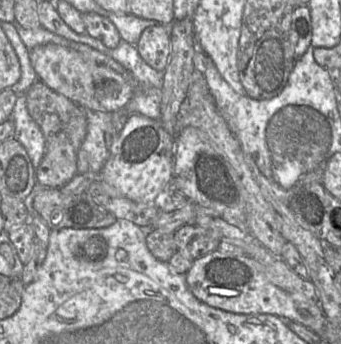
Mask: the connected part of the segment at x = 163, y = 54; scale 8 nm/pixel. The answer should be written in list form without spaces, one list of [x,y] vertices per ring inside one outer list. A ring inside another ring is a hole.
[[[156,24],[147,27],[135,46],[150,67],[165,71],[170,56],[170,32],[166,26]]]

